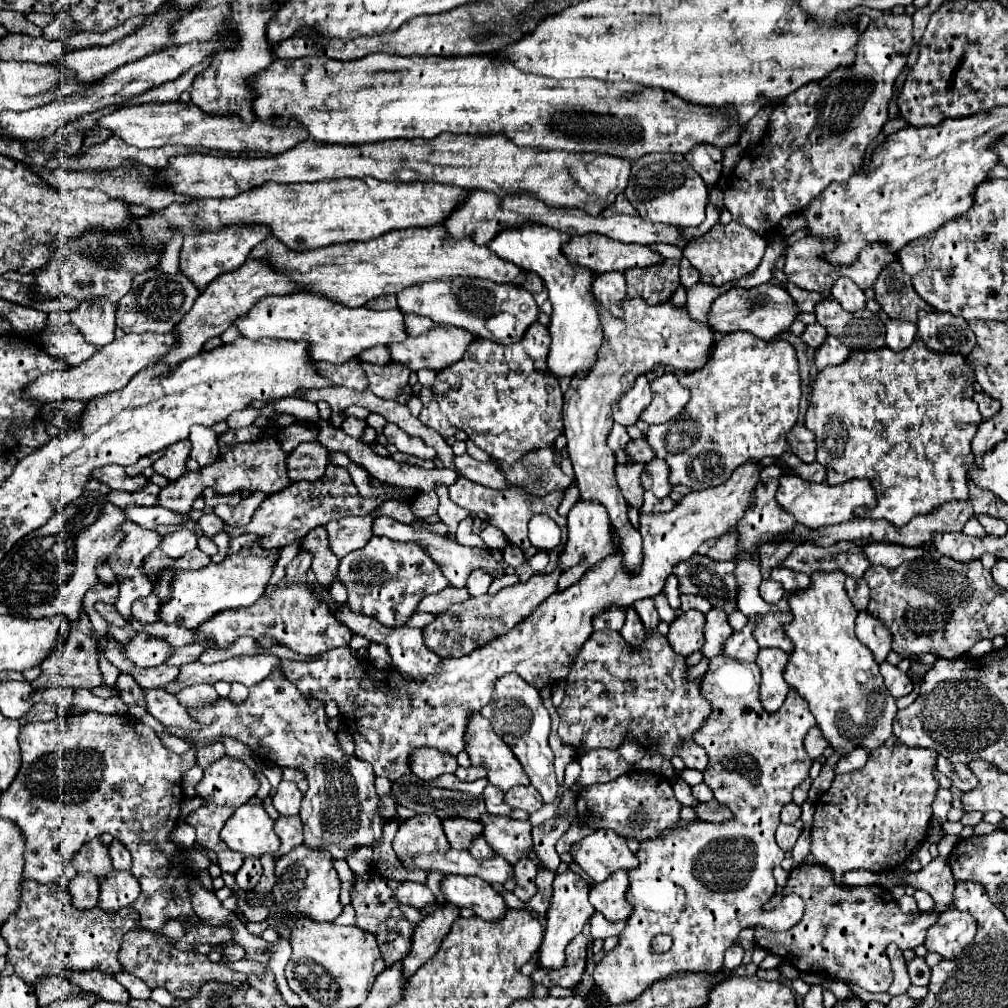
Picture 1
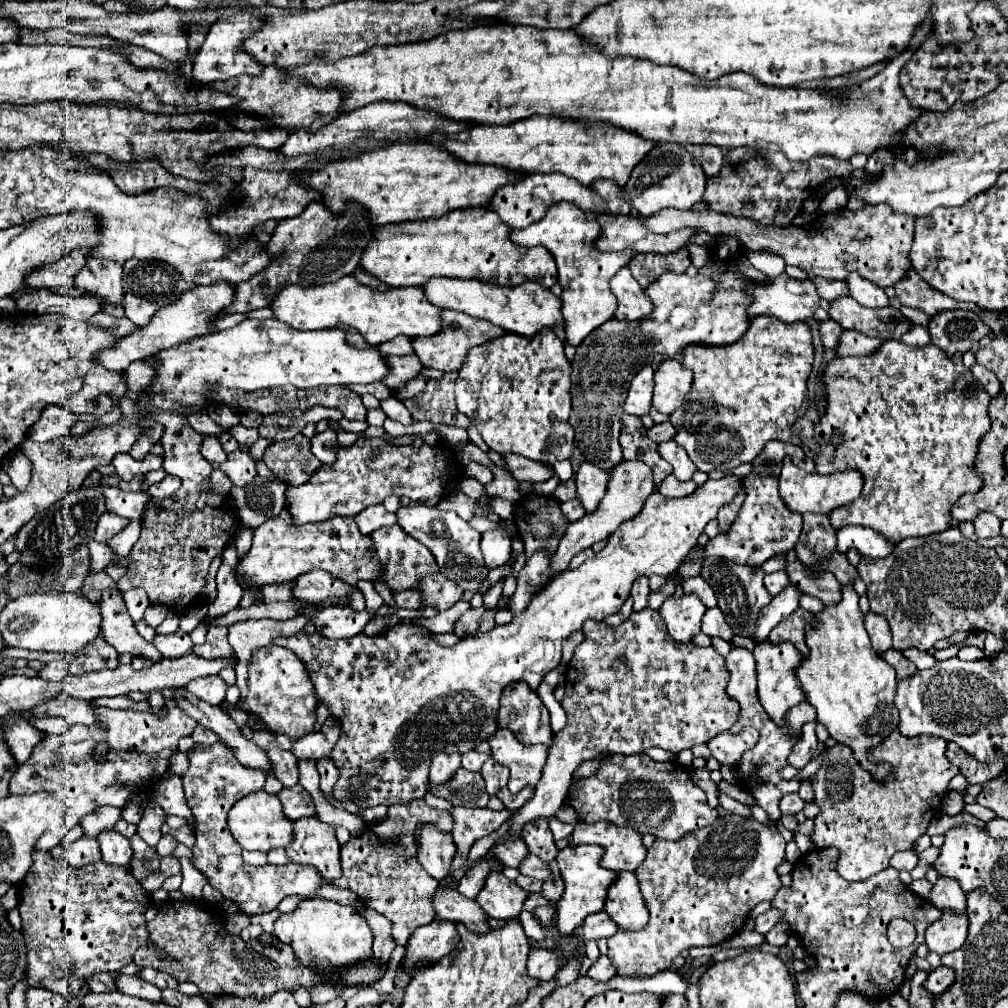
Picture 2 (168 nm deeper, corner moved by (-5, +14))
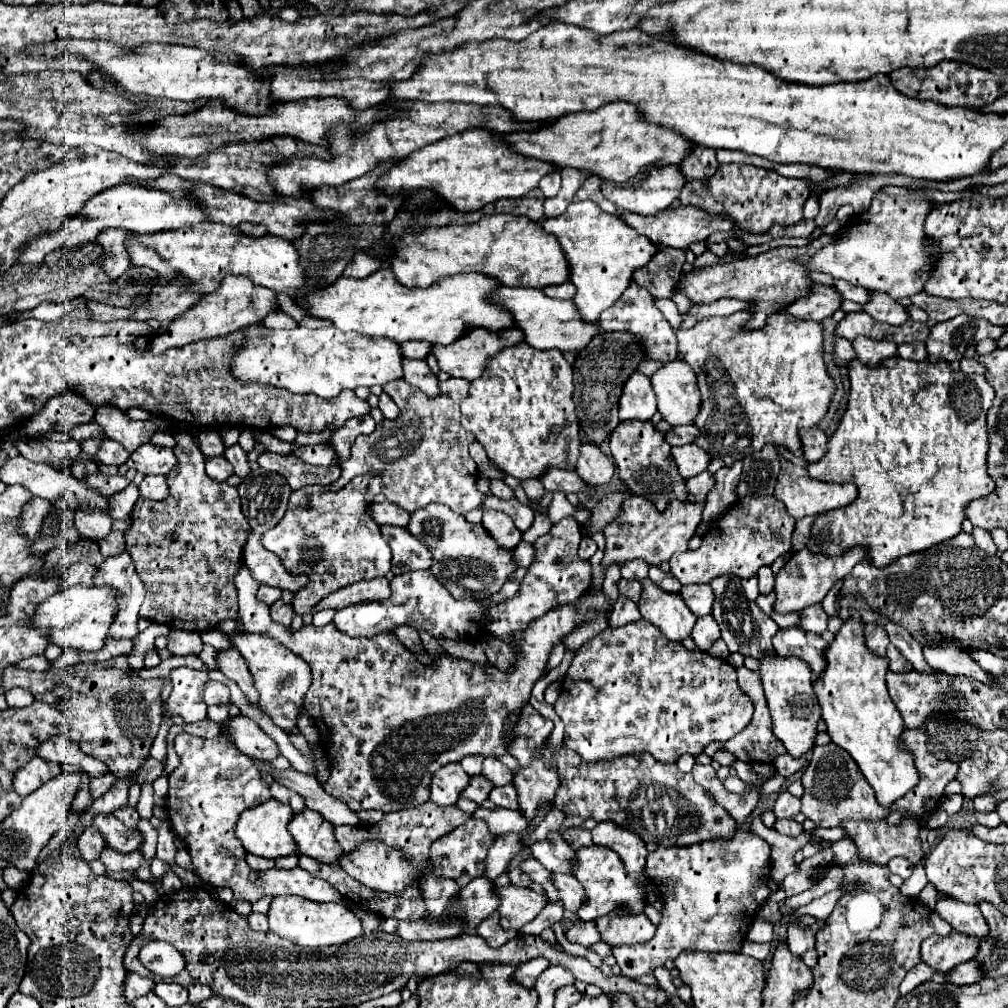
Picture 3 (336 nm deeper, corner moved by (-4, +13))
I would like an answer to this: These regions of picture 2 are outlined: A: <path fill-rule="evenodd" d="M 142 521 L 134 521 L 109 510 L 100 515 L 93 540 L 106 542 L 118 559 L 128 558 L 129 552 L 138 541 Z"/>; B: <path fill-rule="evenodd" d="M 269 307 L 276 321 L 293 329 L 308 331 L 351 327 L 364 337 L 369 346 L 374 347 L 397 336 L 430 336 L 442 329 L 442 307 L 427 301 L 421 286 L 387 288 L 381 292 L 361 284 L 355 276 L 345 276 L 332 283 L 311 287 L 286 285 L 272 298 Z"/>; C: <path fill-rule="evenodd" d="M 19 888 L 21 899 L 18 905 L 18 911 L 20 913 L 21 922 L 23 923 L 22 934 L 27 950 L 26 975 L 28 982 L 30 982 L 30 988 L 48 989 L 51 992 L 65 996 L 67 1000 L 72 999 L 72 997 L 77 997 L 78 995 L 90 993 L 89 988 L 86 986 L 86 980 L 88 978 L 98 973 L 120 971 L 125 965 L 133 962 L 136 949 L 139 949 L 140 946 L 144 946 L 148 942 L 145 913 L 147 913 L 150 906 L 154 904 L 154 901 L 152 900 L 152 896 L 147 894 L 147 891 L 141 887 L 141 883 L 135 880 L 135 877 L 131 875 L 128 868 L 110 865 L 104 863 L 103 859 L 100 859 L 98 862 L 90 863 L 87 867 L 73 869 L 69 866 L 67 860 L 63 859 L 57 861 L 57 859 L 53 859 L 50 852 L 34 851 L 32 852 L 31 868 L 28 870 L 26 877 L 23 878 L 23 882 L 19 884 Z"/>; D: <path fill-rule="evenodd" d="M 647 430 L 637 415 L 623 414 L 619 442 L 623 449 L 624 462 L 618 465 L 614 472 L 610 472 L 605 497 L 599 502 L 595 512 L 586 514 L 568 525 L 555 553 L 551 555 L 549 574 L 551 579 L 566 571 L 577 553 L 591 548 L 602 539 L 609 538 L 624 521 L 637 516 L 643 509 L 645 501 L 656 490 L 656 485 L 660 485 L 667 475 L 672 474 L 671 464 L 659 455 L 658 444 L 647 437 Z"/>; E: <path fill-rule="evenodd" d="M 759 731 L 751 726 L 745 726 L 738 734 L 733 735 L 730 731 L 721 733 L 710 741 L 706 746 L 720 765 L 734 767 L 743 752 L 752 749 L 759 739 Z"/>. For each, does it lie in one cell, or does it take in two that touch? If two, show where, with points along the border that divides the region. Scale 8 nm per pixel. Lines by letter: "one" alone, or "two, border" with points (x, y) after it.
A: two, border (130, 520), (120, 533), (115, 534), (106, 542)
B: one
C: one
D: two, border (624, 461), (629, 459), (642, 460), (651, 469), (651, 476), (655, 485)
E: one

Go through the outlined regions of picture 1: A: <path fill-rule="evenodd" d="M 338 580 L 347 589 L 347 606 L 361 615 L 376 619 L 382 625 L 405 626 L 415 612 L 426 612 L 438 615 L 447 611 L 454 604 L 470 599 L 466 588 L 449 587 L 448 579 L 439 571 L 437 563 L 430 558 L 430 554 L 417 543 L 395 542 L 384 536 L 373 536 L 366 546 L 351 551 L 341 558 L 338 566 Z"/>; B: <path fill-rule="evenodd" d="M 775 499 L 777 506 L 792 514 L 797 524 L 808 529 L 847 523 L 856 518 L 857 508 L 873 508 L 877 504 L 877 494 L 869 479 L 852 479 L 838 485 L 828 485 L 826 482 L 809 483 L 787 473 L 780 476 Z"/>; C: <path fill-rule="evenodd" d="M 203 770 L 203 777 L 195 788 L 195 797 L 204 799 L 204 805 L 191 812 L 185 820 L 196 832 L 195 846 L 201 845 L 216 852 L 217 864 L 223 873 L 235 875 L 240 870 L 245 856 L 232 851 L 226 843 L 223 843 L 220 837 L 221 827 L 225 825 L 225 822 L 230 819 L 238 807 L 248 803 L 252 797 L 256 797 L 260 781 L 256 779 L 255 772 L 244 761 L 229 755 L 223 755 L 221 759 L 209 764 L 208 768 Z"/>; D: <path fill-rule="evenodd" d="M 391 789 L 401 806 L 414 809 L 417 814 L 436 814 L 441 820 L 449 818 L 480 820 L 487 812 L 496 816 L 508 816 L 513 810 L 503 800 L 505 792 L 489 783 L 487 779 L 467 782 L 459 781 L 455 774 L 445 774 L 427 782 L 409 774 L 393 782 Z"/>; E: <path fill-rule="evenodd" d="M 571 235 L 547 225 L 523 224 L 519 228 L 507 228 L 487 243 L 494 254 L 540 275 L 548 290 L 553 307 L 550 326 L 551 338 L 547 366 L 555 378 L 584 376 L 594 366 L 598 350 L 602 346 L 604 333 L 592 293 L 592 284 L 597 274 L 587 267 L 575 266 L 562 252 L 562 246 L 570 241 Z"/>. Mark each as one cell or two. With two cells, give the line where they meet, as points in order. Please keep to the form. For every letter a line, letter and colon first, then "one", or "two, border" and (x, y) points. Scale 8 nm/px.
A: two, border (448, 587), (446, 586), (438, 592), (427, 594), (417, 604), (416, 611)
B: one
C: one
D: two, border (488, 782), (481, 793), (486, 812)
E: one

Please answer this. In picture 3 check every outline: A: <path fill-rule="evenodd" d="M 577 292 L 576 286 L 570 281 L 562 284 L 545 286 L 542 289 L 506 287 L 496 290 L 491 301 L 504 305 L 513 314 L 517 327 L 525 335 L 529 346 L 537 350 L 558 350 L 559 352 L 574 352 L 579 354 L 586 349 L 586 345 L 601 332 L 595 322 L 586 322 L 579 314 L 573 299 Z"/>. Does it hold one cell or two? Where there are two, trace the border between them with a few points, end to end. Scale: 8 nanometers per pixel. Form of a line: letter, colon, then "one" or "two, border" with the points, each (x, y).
A: two, border (541, 289), (550, 297), (572, 301)

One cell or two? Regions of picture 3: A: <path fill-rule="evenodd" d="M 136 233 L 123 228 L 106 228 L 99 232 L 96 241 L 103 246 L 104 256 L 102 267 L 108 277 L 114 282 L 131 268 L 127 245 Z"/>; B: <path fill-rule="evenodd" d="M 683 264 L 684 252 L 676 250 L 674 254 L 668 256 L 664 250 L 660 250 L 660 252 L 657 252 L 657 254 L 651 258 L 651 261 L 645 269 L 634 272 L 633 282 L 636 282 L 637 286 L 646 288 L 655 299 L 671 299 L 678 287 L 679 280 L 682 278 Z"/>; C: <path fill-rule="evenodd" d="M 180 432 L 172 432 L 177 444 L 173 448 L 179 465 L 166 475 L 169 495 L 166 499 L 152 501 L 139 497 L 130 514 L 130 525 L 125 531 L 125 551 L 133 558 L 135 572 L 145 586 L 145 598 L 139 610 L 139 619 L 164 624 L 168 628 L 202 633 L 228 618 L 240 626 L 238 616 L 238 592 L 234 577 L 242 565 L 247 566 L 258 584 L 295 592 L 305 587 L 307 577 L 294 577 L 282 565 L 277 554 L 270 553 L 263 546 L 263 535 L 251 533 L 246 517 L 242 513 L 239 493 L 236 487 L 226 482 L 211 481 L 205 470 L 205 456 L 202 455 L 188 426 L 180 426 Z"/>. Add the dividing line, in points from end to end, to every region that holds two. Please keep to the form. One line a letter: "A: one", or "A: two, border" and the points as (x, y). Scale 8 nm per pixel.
A: one
B: one
C: two, border (250, 532), (242, 551), (243, 564)

